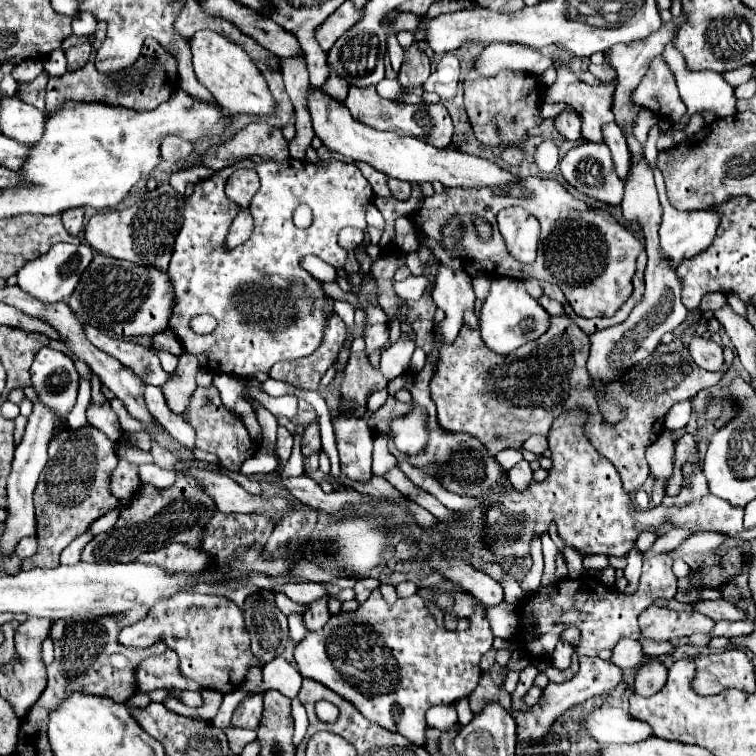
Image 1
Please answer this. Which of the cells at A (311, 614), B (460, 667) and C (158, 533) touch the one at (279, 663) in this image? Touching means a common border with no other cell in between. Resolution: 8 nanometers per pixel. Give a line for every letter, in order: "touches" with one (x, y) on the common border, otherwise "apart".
A: apart
B: touches (298, 671)
C: apart

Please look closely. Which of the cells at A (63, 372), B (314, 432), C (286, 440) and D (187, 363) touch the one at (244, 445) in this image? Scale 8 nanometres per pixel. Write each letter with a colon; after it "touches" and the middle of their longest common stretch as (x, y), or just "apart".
A: apart
B: apart
C: apart
D: touches (188, 400)

